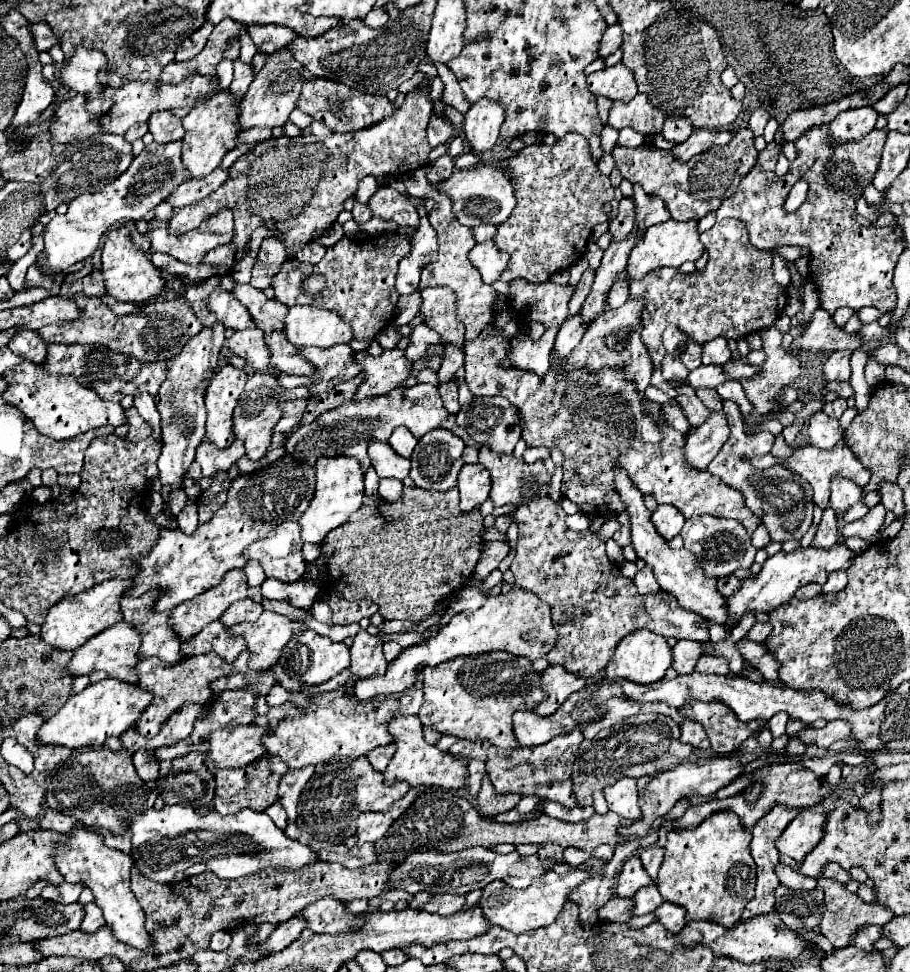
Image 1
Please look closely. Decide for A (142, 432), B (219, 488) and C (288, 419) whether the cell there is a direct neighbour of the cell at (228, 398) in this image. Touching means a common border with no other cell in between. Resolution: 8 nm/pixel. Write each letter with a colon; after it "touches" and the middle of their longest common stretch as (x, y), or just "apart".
A: apart
B: apart
C: apart

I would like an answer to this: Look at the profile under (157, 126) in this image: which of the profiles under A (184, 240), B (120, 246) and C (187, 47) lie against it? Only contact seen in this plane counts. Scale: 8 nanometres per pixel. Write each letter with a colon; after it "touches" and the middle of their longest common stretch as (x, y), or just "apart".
A: apart
B: apart
C: apart

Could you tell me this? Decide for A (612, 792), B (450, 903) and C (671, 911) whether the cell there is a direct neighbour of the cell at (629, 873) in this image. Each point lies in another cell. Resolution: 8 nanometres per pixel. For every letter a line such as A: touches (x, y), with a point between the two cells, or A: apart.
A: apart
B: apart
C: apart

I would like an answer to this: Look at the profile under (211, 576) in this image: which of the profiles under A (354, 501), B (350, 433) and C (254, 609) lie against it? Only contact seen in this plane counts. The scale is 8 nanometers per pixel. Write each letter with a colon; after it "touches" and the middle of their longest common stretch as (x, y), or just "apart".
A: touches (313, 493)
B: touches (299, 459)
C: apart

